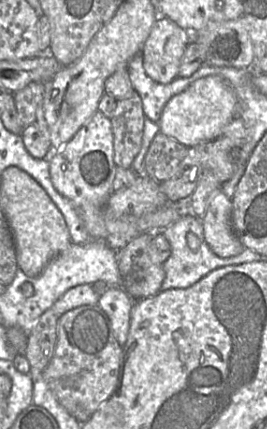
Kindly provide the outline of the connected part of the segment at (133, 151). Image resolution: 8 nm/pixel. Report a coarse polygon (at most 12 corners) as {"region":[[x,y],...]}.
{"region":[[138,93],[117,101],[110,119],[114,162],[130,168],[146,116]]}

